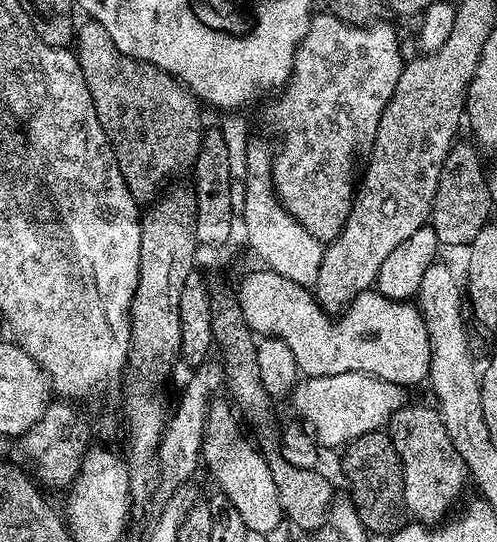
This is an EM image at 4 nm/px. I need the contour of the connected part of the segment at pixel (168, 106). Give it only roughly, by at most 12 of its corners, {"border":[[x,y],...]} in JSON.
{"border":[[84,20],[74,53],[137,203],[201,157],[201,103]]}

